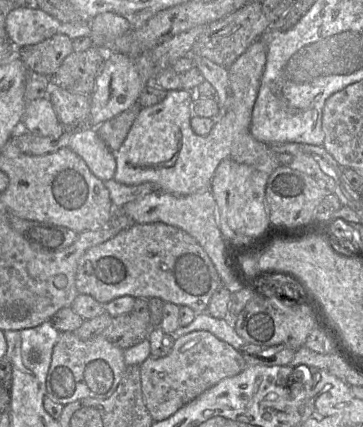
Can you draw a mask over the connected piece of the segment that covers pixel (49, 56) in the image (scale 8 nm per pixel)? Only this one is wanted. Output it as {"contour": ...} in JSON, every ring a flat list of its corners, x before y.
{"contour":[[56,33,37,44,17,50,17,56,28,70,52,77,63,60,73,52,72,43,68,36]]}

